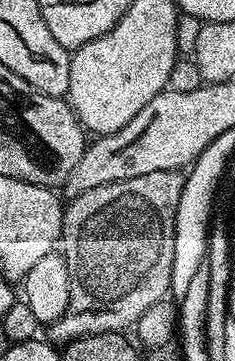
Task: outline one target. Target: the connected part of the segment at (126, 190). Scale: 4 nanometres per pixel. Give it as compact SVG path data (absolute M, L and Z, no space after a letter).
M183 170L147 173L140 177L132 177L130 180L116 180L112 184L102 184L94 189L86 189L80 196L74 196L67 200L62 217L60 243L70 273L70 305L66 305L66 313L62 313L62 317L58 317L58 321L47 324L46 331L49 335L47 335L47 338L53 344L67 345L74 339L81 339L94 333L127 332L142 317L142 313L146 313L146 309L150 309L150 305L154 305L154 301L162 301L169 294L171 269L174 268L175 214L178 213L185 178L186 175Z

